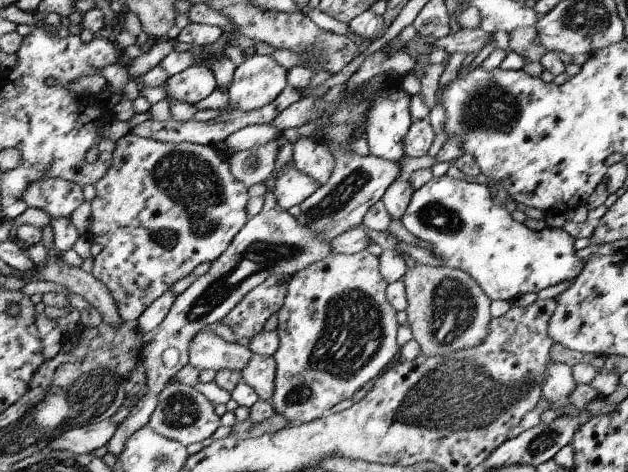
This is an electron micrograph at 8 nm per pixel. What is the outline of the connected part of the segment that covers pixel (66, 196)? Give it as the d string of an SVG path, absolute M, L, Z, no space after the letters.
M48 177L31 182L21 198L29 207L42 209L52 219L70 217L82 204L84 195L79 184L60 177Z

